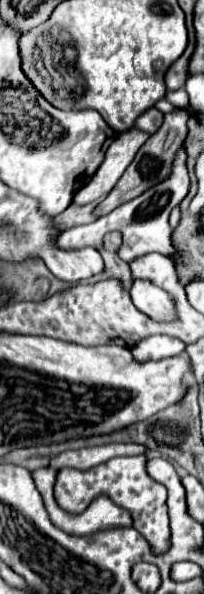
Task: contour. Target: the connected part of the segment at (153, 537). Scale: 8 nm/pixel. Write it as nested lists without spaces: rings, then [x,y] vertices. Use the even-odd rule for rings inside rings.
[[[145,454],[131,457],[116,457],[102,463],[90,470],[74,470],[74,468],[62,468],[56,474],[54,484],[54,498],[60,508],[64,508],[70,514],[80,514],[84,508],[90,506],[92,500],[98,496],[108,496],[116,506],[126,508],[134,518],[134,528],[156,548],[164,550],[168,548],[168,514],[166,514],[166,488],[152,480],[146,472]]]

